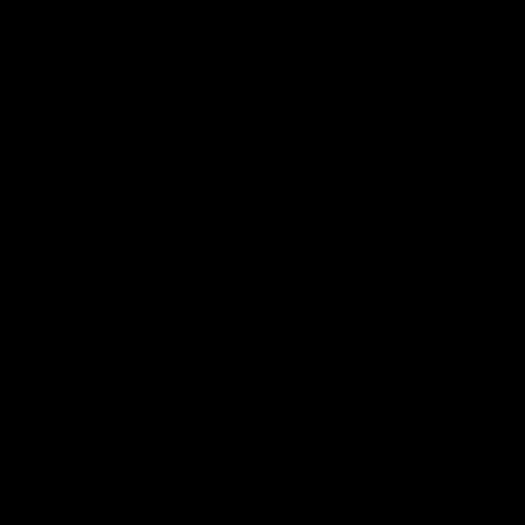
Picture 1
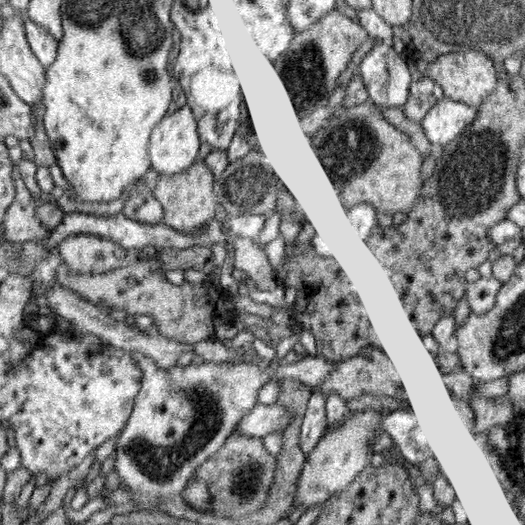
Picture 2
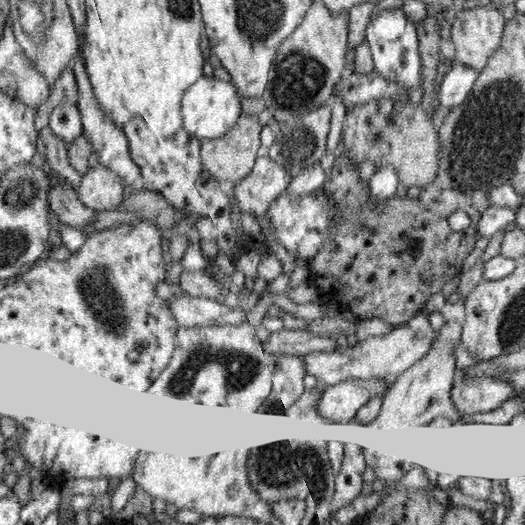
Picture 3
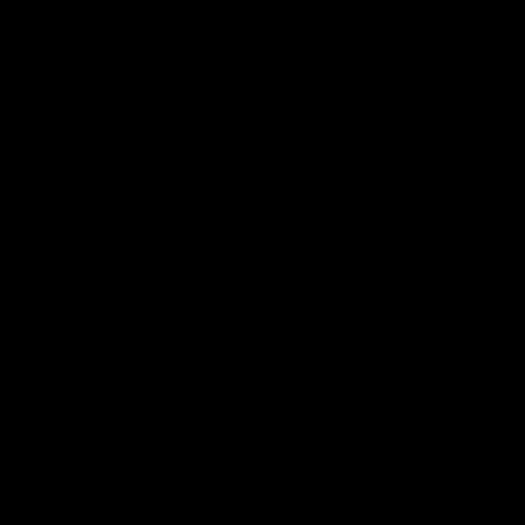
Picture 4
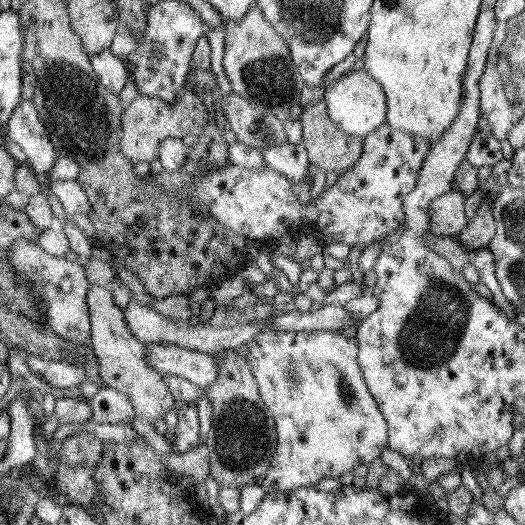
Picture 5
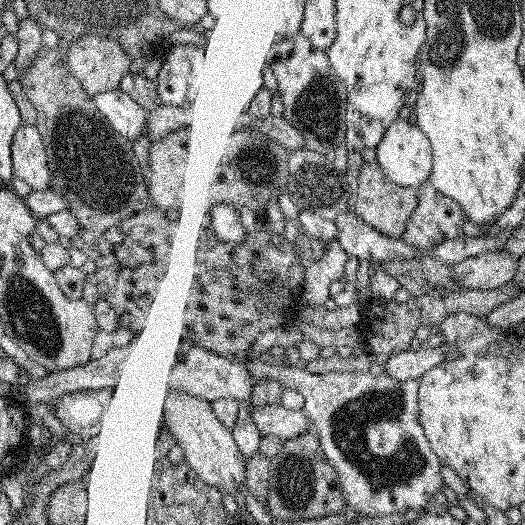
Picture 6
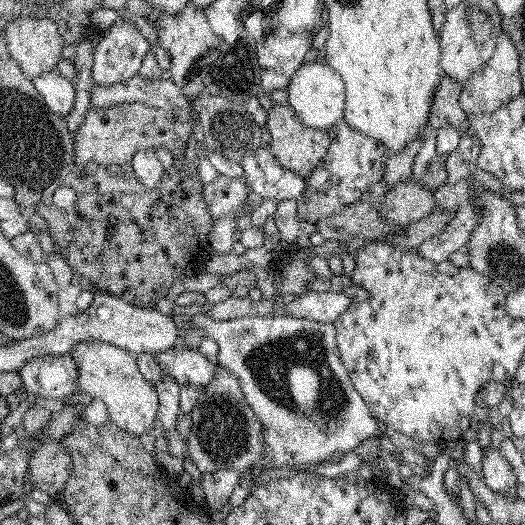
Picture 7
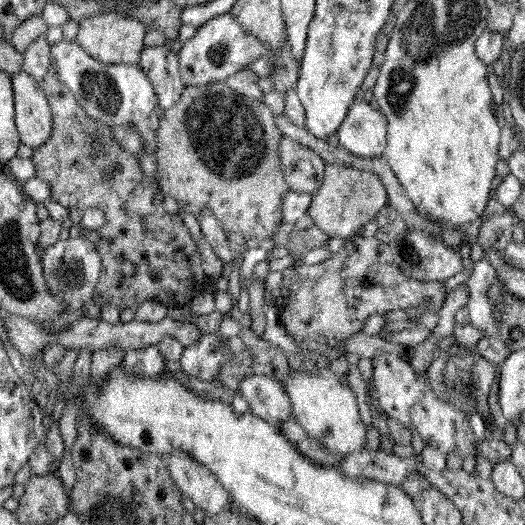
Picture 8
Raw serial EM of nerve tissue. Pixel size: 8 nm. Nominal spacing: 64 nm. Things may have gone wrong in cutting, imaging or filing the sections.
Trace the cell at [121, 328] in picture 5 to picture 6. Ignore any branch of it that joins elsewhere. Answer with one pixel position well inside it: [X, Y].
[211, 448]

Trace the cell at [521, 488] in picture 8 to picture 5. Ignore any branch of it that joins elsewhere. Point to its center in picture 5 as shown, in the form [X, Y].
[524, 508]

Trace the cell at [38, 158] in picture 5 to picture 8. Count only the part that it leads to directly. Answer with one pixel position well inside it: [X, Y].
[34, 120]

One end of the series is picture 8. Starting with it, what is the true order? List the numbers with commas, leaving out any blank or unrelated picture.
8, 2, 6, 7, 3, 5

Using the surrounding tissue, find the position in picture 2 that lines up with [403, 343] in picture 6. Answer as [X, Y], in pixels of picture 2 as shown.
[172, 327]

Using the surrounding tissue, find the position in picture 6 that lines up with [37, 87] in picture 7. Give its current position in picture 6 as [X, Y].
[99, 105]

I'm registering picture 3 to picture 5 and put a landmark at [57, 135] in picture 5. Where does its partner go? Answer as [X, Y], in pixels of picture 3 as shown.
[506, 160]

